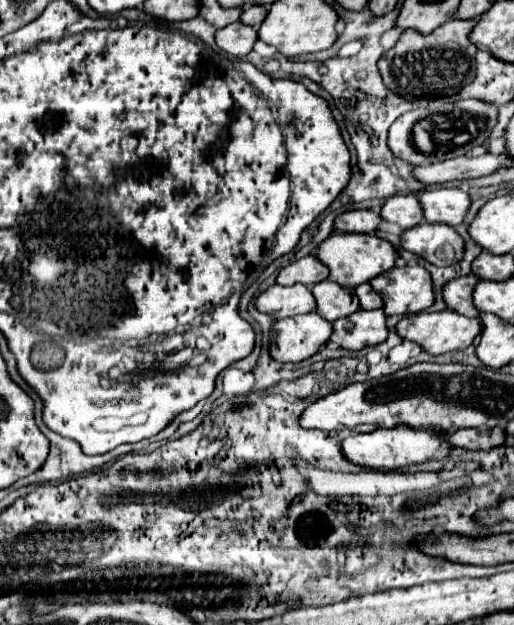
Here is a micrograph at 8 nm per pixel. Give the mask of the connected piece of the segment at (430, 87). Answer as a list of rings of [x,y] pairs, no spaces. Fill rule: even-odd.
[[[453,18],[433,30],[429,36],[421,36],[413,30],[403,32],[399,42],[391,50],[387,50],[377,64],[385,86],[407,100],[455,96],[465,84],[473,82],[477,72],[477,46],[469,40],[469,32],[475,24],[475,20]]]

